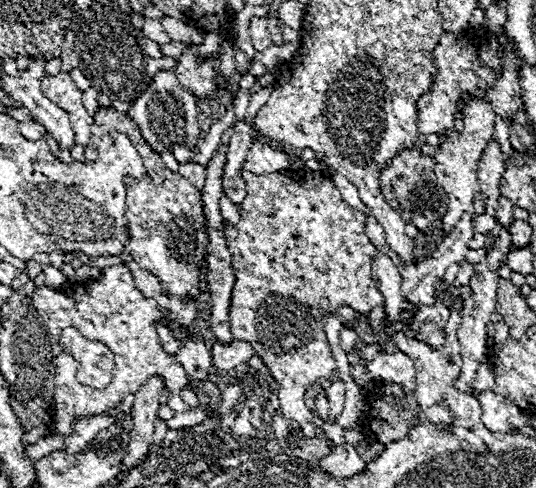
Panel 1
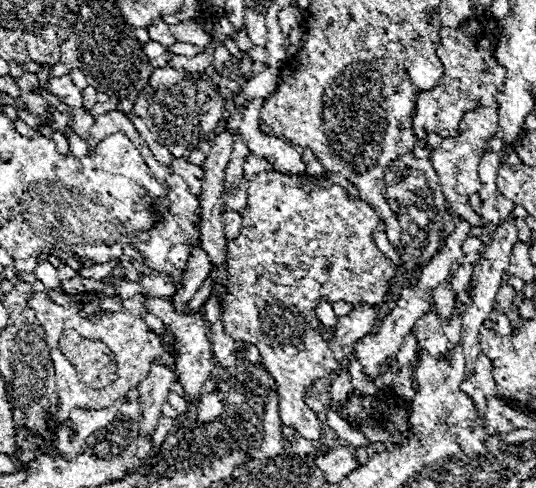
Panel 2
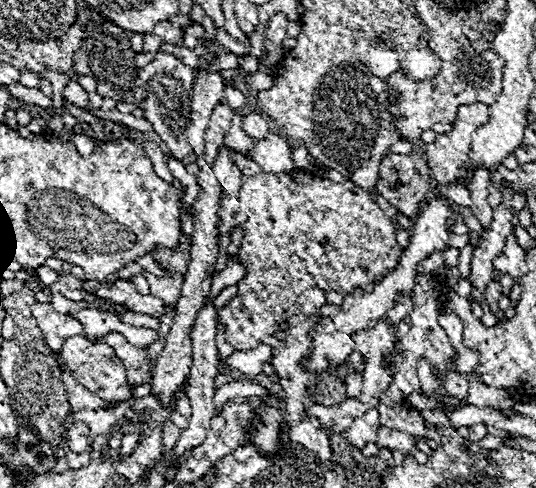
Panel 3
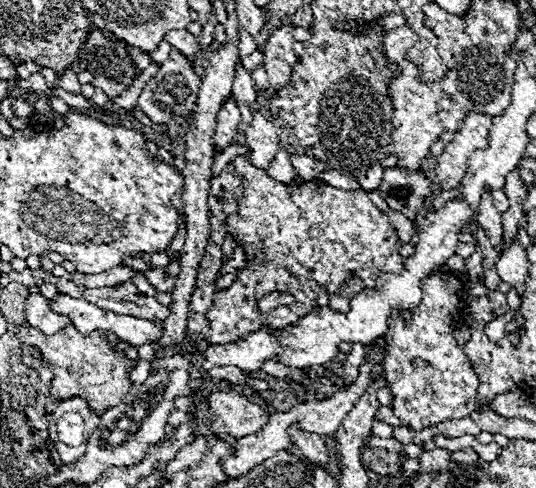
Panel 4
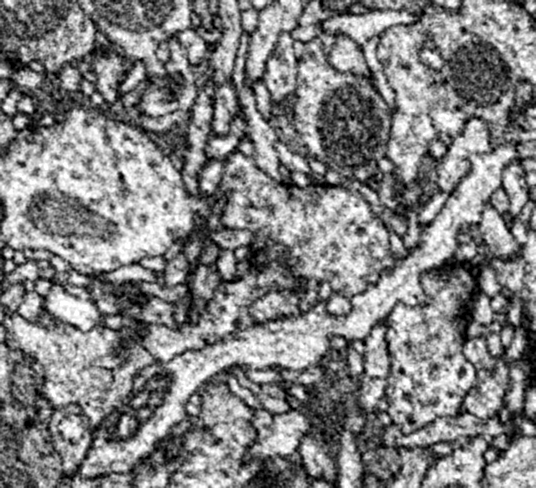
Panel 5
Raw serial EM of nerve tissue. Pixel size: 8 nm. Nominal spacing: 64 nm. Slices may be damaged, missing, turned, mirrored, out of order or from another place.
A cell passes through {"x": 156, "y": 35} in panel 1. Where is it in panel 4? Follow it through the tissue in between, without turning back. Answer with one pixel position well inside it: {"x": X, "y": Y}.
{"x": 188, "y": 44}

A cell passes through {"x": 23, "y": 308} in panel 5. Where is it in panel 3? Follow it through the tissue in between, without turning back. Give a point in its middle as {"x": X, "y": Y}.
{"x": 56, "y": 327}

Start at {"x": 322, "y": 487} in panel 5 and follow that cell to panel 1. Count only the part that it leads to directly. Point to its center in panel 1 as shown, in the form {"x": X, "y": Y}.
{"x": 344, "y": 462}

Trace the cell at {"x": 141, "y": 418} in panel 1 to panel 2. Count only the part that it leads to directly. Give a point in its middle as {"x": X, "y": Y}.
{"x": 153, "y": 392}

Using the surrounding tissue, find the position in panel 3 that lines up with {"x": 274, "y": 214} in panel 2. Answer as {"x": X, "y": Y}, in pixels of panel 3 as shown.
{"x": 267, "y": 207}

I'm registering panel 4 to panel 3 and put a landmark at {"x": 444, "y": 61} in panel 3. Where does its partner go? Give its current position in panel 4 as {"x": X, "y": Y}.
{"x": 451, "y": 68}

